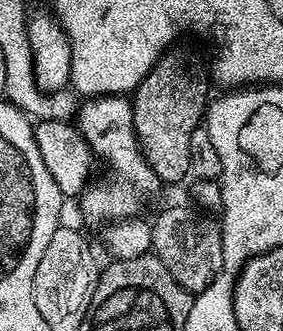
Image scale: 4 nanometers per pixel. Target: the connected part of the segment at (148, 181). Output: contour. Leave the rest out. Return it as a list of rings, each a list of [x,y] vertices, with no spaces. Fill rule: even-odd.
[[[125,95],[95,96],[82,100],[75,124],[93,148],[94,158],[110,165],[109,178],[106,181],[94,180],[81,194],[79,204],[82,215],[93,225],[103,221],[112,223],[140,218],[145,204],[157,188],[162,188],[163,182],[157,178],[155,171],[151,171],[151,167],[147,167],[147,159],[143,159],[141,154],[135,135],[132,100]]]

